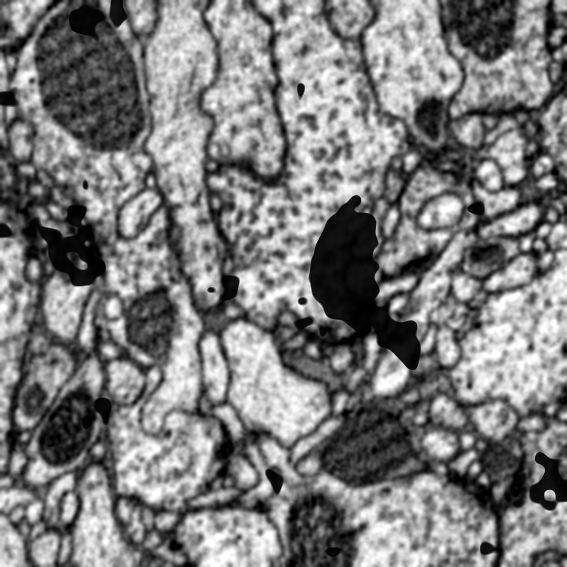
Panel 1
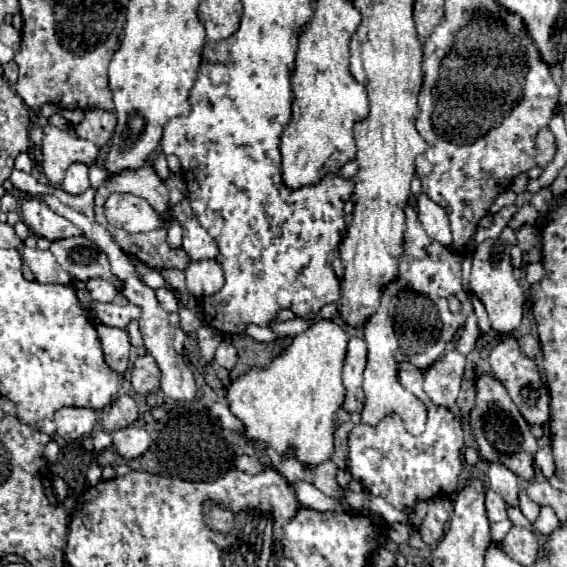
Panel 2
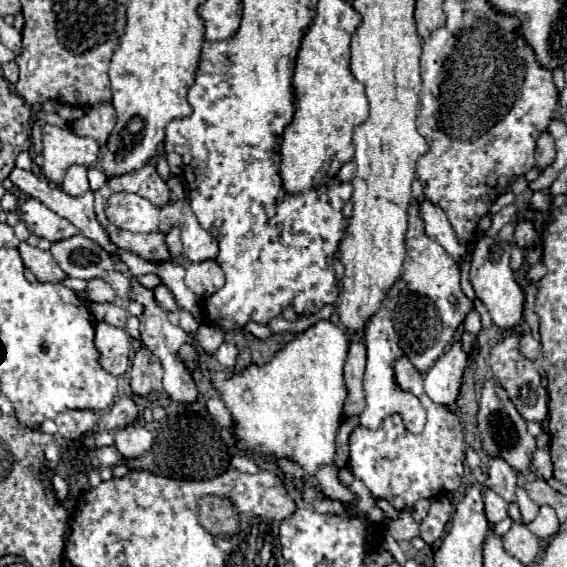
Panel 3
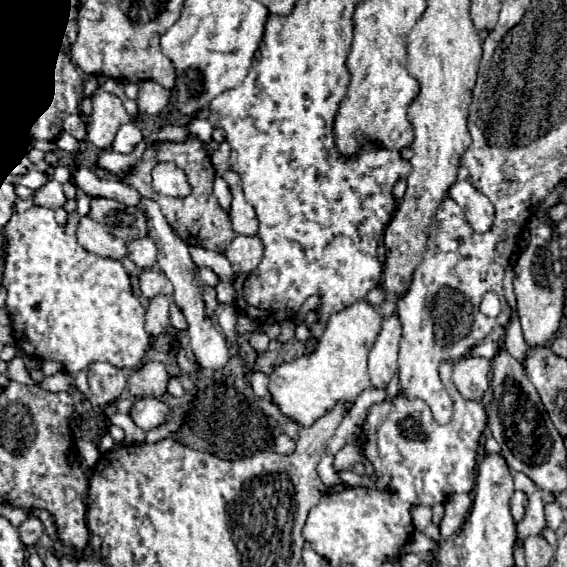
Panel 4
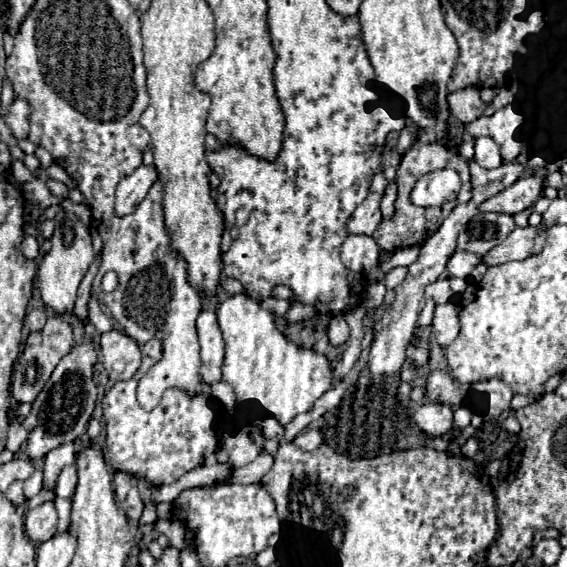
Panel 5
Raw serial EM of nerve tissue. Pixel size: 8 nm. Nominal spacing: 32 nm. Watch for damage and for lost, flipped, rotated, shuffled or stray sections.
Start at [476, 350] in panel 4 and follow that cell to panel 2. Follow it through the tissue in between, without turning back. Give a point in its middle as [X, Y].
[470, 334]

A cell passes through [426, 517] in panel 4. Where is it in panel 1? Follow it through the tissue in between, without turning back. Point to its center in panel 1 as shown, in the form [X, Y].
[165, 522]

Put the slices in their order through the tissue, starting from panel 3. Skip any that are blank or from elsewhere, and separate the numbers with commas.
3, 2, 5, 1, 4

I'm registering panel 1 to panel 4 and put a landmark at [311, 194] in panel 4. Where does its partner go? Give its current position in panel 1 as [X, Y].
[301, 213]

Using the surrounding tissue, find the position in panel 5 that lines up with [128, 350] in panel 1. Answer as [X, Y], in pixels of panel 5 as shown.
[125, 325]

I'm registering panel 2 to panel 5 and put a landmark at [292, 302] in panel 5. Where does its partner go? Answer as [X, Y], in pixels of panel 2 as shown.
[271, 327]

